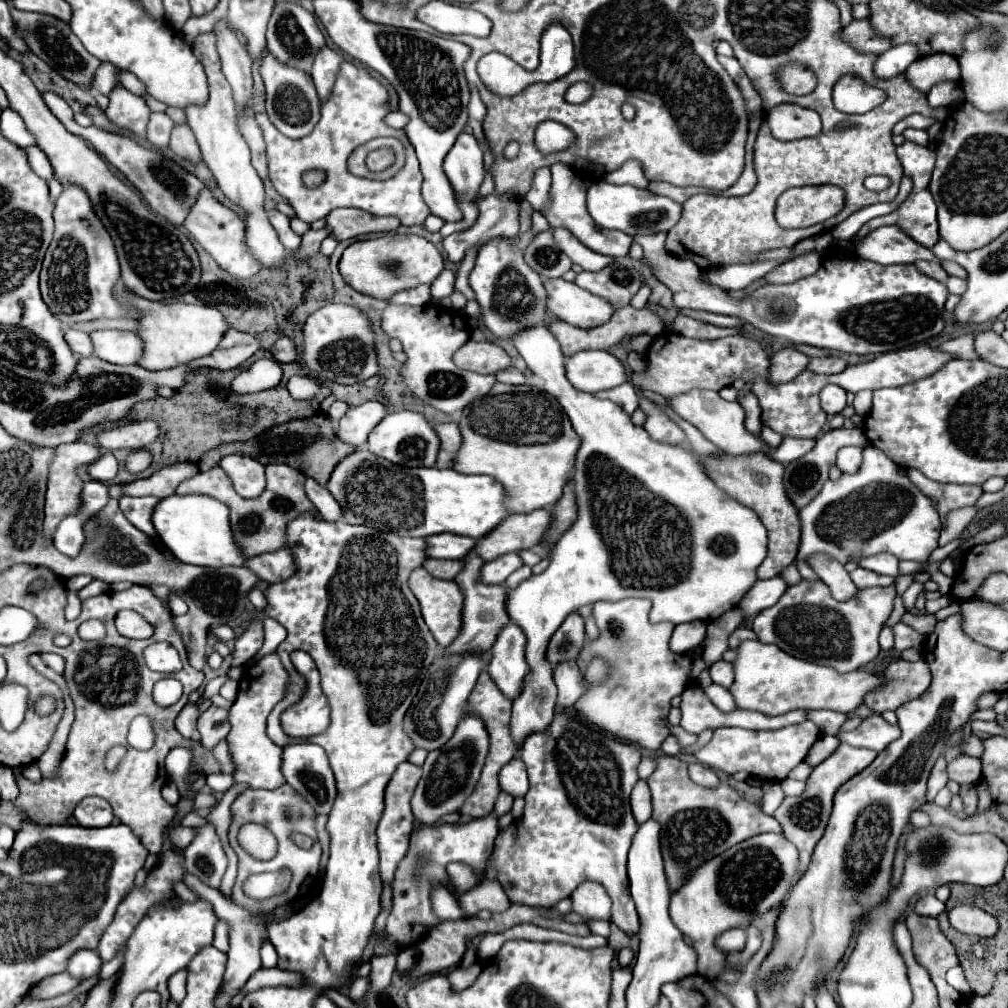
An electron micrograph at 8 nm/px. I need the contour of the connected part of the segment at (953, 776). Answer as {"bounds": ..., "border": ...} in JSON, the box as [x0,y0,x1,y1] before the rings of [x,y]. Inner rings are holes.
{"bounds":[947,756,981,784],"border":[[[959,756],[947,764],[949,780],[959,784],[975,784],[981,778],[981,760],[971,756]]]}

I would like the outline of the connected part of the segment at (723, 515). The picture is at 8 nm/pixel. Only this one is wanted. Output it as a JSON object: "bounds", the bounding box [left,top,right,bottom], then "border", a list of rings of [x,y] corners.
{"bounds":[507,326,767,748],"border":[[[531,326],[521,330],[513,336],[513,344],[529,370],[543,380],[545,392],[559,400],[573,428],[581,436],[581,450],[577,452],[573,478],[577,520],[555,542],[547,570],[523,580],[515,590],[509,592],[507,598],[509,618],[521,626],[529,638],[527,662],[533,670],[525,690],[521,692],[521,698],[513,702],[509,724],[513,742],[519,748],[527,736],[545,732],[553,722],[557,688],[553,682],[553,670],[545,662],[545,646],[571,612],[577,612],[581,606],[595,604],[599,600],[617,602],[635,596],[649,598],[653,602],[651,622],[673,622],[675,626],[693,620],[711,622],[723,612],[735,608],[743,594],[755,584],[755,570],[767,554],[767,530],[751,508],[743,506],[715,486],[715,482],[707,476],[701,458],[687,444],[657,442],[645,432],[643,426],[635,426],[617,404],[577,390],[565,376],[565,356],[557,338],[547,326]]]}

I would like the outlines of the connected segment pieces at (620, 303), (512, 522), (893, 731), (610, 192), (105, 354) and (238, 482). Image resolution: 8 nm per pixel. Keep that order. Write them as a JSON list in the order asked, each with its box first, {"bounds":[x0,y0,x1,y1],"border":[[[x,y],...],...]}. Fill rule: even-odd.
[{"bounds":[575,256,641,310],"border":[[[623,256],[599,272],[577,274],[575,284],[595,296],[605,298],[615,310],[619,310],[627,306],[641,288],[641,276],[633,266],[633,260],[629,256]]]},{"bounds":[475,508,553,562],"border":[[[547,508],[533,510],[529,514],[511,514],[489,538],[481,538],[475,544],[477,554],[489,562],[509,552],[531,550],[547,534],[553,522],[553,512]]]},{"bounds":[837,714,901,752],"border":[[[873,714],[869,718],[865,718],[861,722],[861,726],[857,726],[851,732],[839,732],[837,738],[841,742],[847,742],[851,746],[857,748],[869,748],[875,752],[885,750],[893,740],[897,740],[901,734],[899,726],[893,726],[889,722],[883,720],[881,714]]]},{"bounds":[587,180,683,236],"border":[[[603,180],[599,182],[599,186],[589,188],[587,208],[597,226],[609,228],[609,230],[621,230],[629,236],[669,232],[679,222],[681,210],[683,210],[679,202],[667,196],[659,196],[659,194],[653,194],[643,188],[635,188],[635,186],[613,186]]]},{"bounds":[91,330,143,364],"border":[[[99,330],[91,334],[95,356],[111,364],[139,364],[143,354],[143,340],[135,332]]]},{"bounds":[219,456,265,498],"border":[[[225,456],[219,464],[229,478],[237,494],[243,498],[257,498],[265,490],[265,466],[249,456]]]}]

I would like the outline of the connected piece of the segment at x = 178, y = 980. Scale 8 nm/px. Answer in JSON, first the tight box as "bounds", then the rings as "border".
{"bounds":[169,970,187,1004],"border":[[[179,970],[177,974],[173,974],[173,978],[169,978],[169,992],[175,1004],[179,1004],[185,998],[185,978],[187,978],[187,970]]]}

